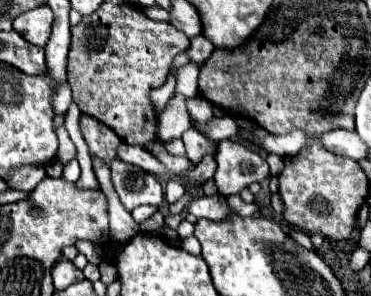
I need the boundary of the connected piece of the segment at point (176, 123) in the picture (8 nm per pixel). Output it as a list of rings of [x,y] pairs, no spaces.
[[[174,93],[162,113],[158,115],[158,135],[162,141],[170,141],[180,137],[186,129],[190,129],[190,115],[186,111],[186,95]]]

